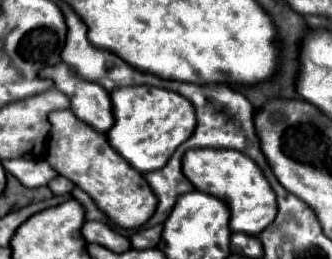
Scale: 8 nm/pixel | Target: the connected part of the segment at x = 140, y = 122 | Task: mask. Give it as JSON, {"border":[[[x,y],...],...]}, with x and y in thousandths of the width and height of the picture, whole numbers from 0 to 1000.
{"border":[[[392,332],[337,347],[331,378],[349,463],[325,502],[331,564],[428,672],[482,656],[512,618],[524,579],[560,548],[590,494],[578,402],[518,347],[470,332]]]}

